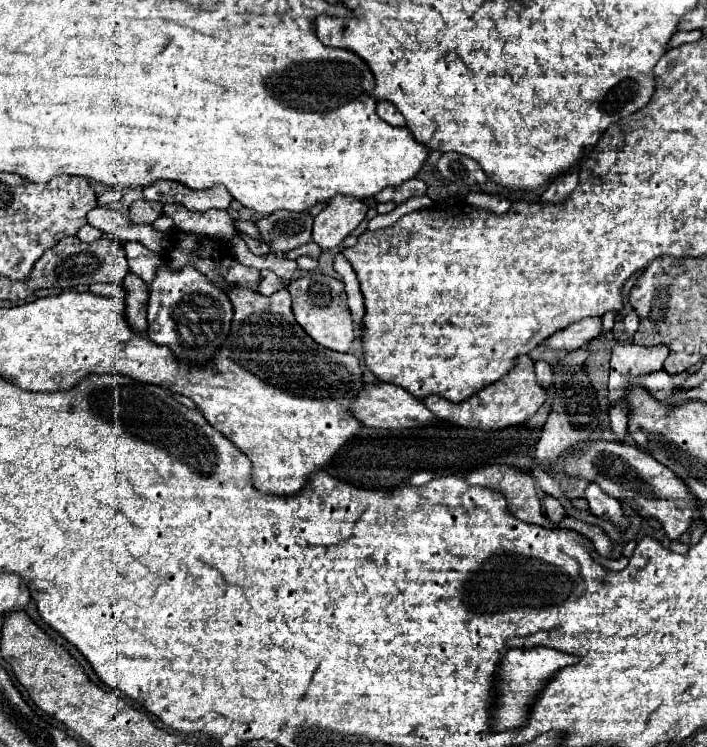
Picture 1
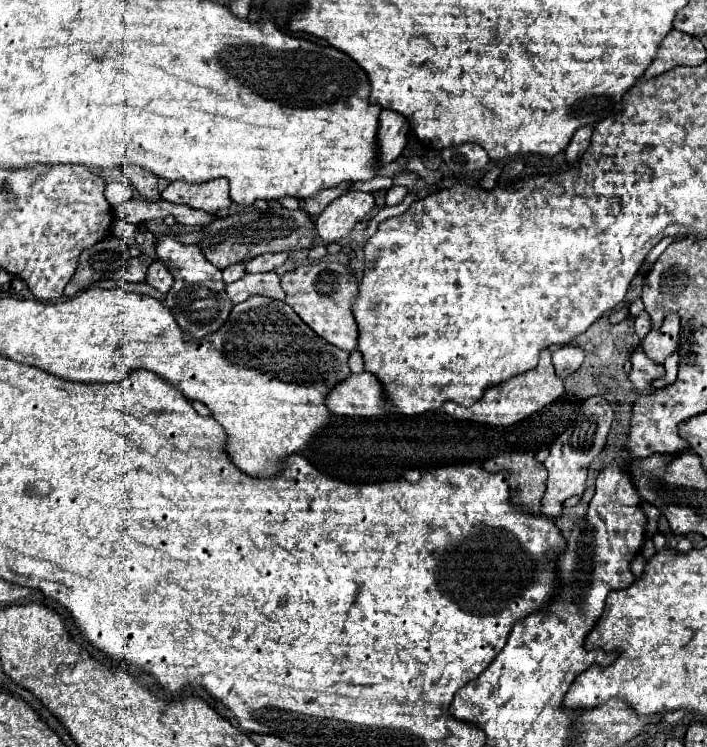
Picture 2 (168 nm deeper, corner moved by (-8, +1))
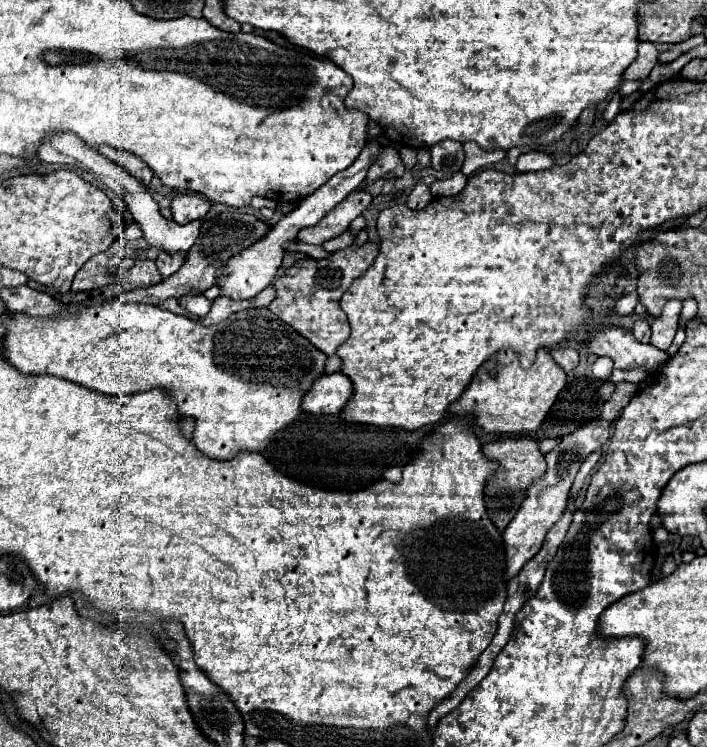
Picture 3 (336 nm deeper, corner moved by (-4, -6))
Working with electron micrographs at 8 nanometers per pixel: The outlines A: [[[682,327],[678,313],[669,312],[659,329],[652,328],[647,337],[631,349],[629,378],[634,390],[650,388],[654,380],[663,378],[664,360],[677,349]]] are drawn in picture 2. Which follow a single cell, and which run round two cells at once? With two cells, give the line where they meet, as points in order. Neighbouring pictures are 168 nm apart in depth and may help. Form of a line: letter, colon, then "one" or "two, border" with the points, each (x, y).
A: two, border (639, 341), (642, 350), (655, 362), (662, 364)

